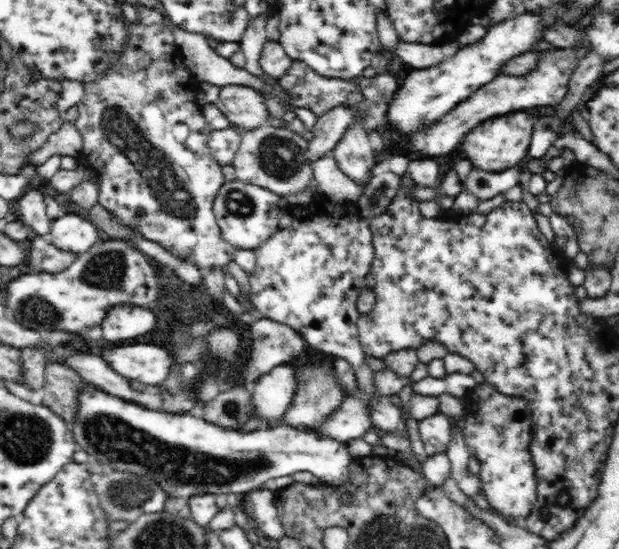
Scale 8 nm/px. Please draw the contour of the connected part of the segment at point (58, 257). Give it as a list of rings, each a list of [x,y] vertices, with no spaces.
[[[32,236],[27,245],[30,246],[30,251],[25,265],[32,269],[58,273],[65,270],[77,258],[76,254],[58,249],[43,236]]]

